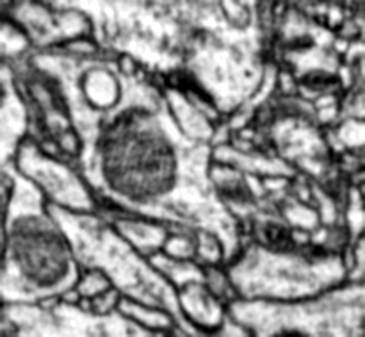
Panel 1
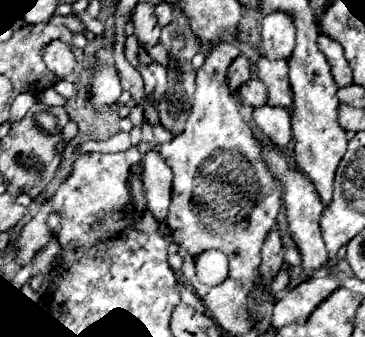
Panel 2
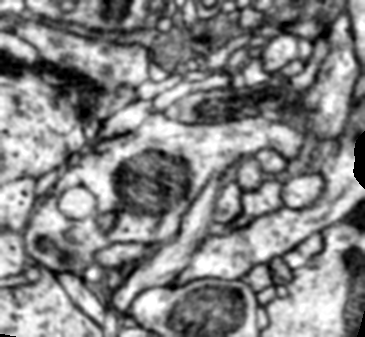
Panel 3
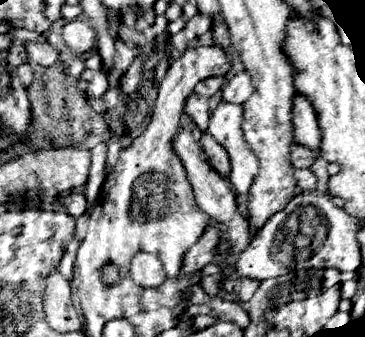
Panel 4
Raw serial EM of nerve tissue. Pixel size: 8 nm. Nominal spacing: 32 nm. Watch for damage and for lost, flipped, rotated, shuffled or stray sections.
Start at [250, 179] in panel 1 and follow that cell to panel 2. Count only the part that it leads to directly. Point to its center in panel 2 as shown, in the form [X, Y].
[161, 77]

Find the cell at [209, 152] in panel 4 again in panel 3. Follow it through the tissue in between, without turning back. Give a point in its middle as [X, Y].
[229, 205]

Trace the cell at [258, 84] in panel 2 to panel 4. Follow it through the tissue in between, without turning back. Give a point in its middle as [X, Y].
[197, 107]

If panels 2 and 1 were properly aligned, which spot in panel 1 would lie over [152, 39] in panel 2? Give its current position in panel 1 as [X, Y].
[291, 212]

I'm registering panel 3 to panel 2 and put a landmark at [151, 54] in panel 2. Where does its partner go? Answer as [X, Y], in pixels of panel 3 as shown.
[249, 70]

